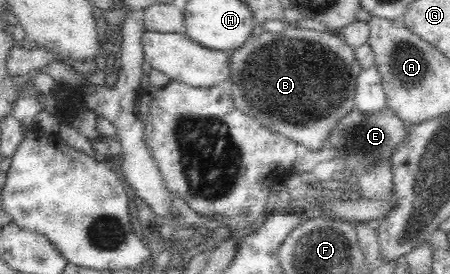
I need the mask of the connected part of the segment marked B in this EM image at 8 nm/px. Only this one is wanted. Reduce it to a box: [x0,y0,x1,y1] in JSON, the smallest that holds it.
[227,25,361,151]

